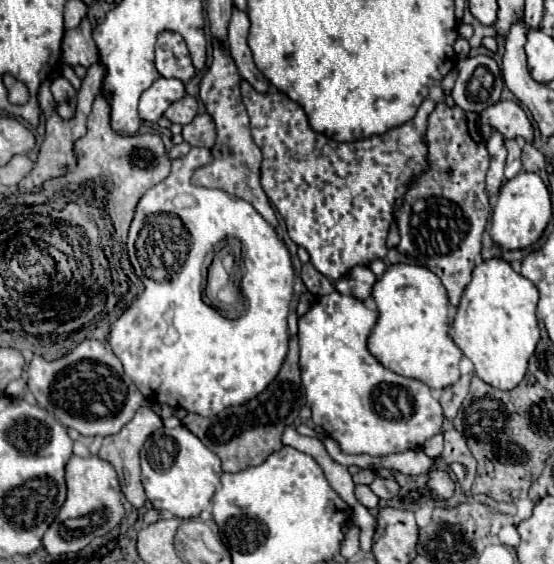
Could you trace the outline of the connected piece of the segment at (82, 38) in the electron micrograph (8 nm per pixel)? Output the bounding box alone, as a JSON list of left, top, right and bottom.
[61,16,99,66]

